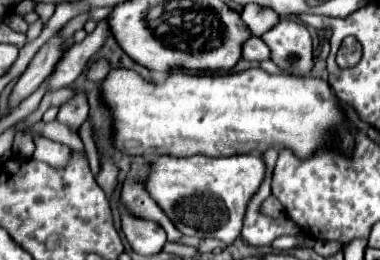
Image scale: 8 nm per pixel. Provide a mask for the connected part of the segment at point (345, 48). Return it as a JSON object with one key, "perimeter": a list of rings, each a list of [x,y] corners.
{"perimeter":[[[346,38],[336,54],[336,62],[340,68],[348,68],[348,66],[354,66],[358,64],[362,58],[362,48],[360,48],[360,42],[356,38]]]}

